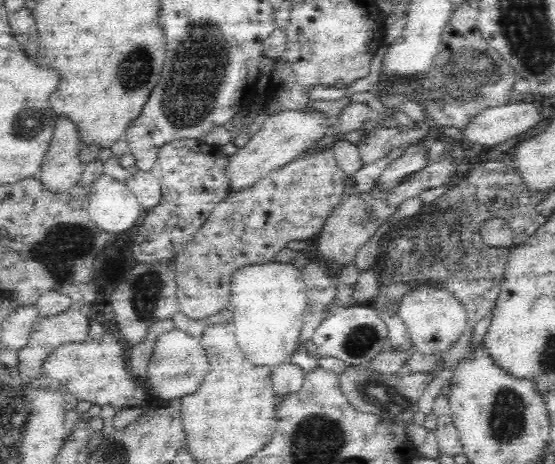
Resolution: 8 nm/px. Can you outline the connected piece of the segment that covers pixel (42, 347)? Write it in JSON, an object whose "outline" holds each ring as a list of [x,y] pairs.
{"outline":[[[73,306],[61,315],[55,317],[36,320],[32,325],[32,331],[28,345],[24,346],[22,351],[18,352],[18,368],[22,384],[26,385],[32,379],[42,377],[43,365],[45,359],[57,348],[66,343],[84,342],[89,338],[91,319],[88,317],[84,308]]]}

